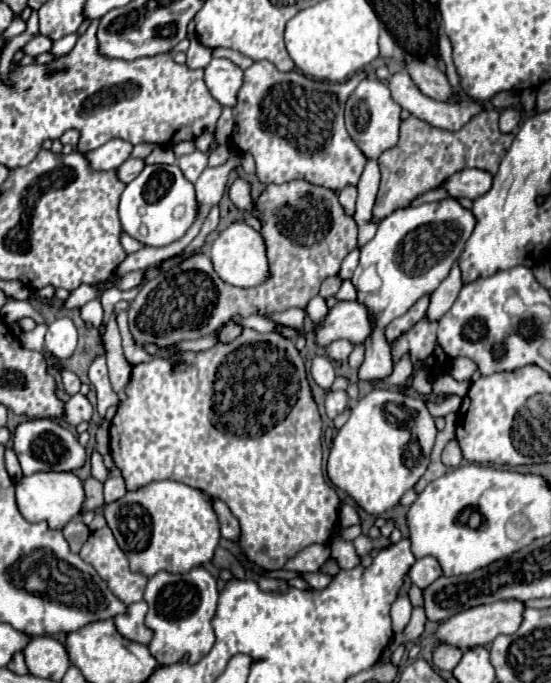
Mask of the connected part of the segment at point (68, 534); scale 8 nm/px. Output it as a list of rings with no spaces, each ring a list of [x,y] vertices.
[[[72,520],[72,522],[68,522],[62,532],[64,532],[64,538],[68,540],[72,552],[78,552],[80,546],[82,546],[82,544],[88,540],[88,536],[90,536],[90,528],[88,528],[82,520]]]

